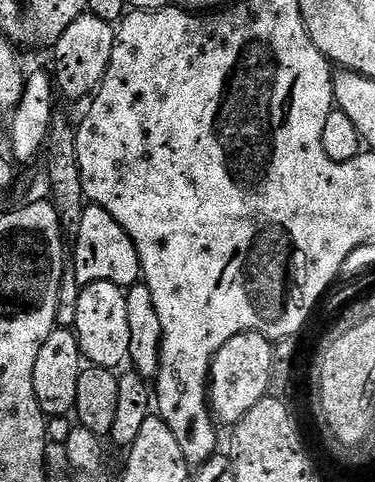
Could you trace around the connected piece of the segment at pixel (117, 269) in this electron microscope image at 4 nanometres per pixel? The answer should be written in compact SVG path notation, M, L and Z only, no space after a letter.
M89 203L84 209L81 225L74 237L76 249L71 249L70 265L77 274L77 282L81 286L93 284L94 282L110 282L119 288L130 289L141 283L142 273L140 271L140 259L134 242L130 242L130 234L106 214L98 205Z

